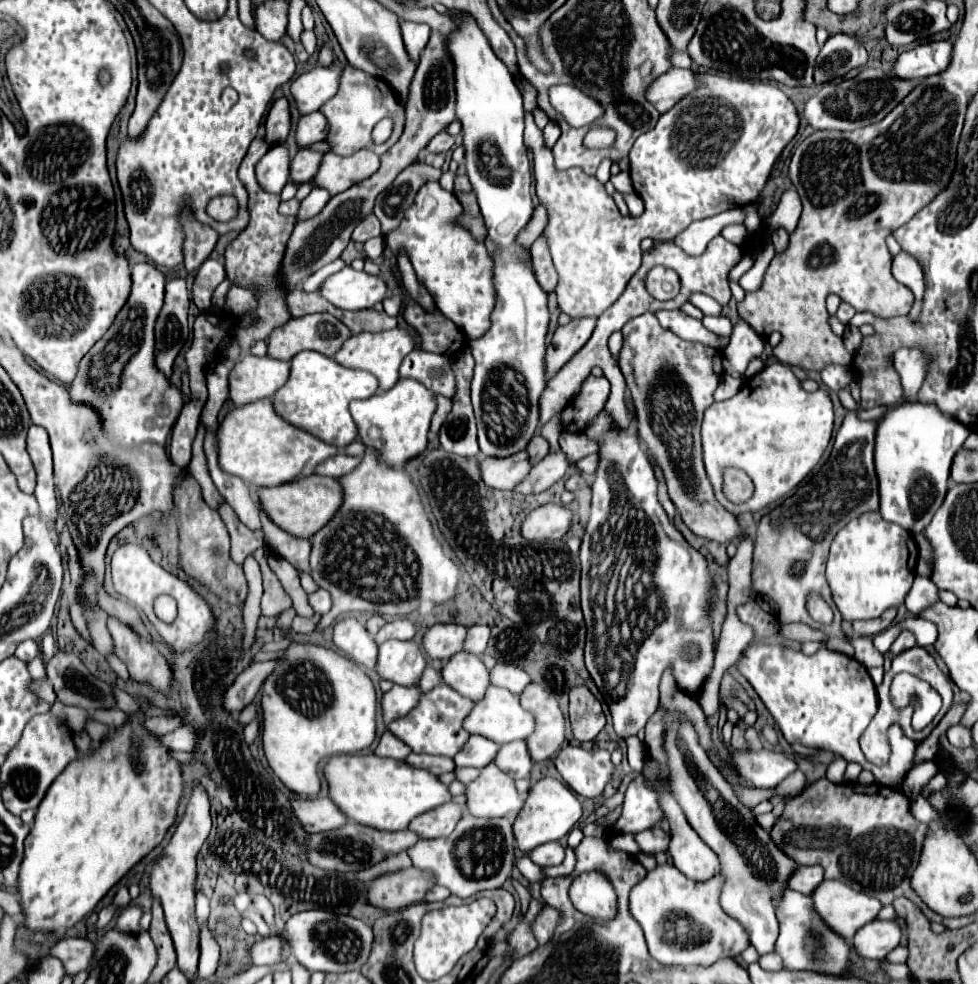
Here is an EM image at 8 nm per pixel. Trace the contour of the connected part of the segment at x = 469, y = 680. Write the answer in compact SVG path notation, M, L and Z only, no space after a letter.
M471 652L455 654L455 658L451 658L451 662L443 666L441 674L445 684L449 684L451 688L459 690L459 694L475 702L485 698L485 692L491 686L489 668L483 664L479 656Z

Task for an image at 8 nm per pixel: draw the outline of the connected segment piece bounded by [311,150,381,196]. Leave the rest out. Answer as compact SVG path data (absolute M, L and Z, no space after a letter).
M359 150L351 156L339 156L335 152L327 152L323 156L323 166L319 168L315 182L311 184L327 188L335 196L375 174L379 164L381 164L379 156L371 150Z

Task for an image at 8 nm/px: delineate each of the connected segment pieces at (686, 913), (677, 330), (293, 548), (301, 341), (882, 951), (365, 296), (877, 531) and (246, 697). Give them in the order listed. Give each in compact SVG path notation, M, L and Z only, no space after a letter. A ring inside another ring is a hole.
M671 862L657 864L647 876L631 890L629 912L643 928L649 954L661 964L701 964L709 966L719 958L737 958L747 946L743 928L723 914L719 906L719 886L723 876L703 882L703 886L687 880ZM685 924L699 930L681 930Z
M657 310L653 312L659 320L659 324L667 330L671 330L673 334L677 334L683 340L691 340L691 342L703 342L715 350L723 350L729 342L729 338L721 338L713 332L709 332L701 320L695 320L691 316L687 316L681 310Z
M257 504L259 516L261 516L261 530L267 540L267 548L271 554L281 556L287 560L297 572L309 572L309 554L311 554L311 540L297 538L283 528L279 528L265 510Z
M307 314L301 318L291 318L287 324L275 328L271 332L267 346L269 346L269 356L277 360L291 360L295 354L303 350L315 350L325 356L335 356L341 350L343 342L347 342L351 336L353 332L339 318L331 314Z
M873 920L859 928L853 948L863 958L885 958L901 942L901 926L897 920Z
M345 266L337 274L331 274L321 286L321 294L341 310L367 310L387 296L387 282L383 276L357 272Z
M863 514L863 518L851 520L831 544L831 554L827 562L827 582L833 592L833 600L843 616L843 620L869 620L879 618L889 608L899 608L911 590L915 580L915 566L917 566L919 550L915 538L903 530L899 524L885 522L881 514Z
M275 660L255 662L243 674L239 674L235 684L225 694L225 708L229 712L241 712L247 704L251 704L253 698L259 694L263 682L267 680L267 676L275 670L275 666L277 666Z

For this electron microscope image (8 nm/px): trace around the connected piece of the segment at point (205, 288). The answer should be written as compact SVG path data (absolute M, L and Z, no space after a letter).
M211 258L197 270L195 284L193 284L193 302L199 310L211 308L211 294L225 278L227 278L227 272L221 260Z

